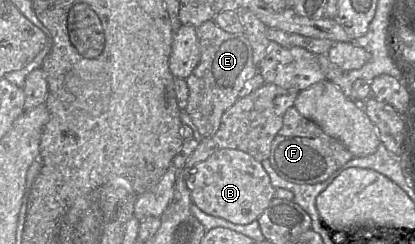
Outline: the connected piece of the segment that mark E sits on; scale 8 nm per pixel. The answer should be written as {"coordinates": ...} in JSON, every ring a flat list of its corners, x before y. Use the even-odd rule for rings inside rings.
{"coordinates":[[213,20,196,28,201,60,186,80,189,89,185,112,190,116,202,138,213,136,220,127,222,115,239,99,245,82,258,73,253,62,253,52,244,34,222,30]]}

